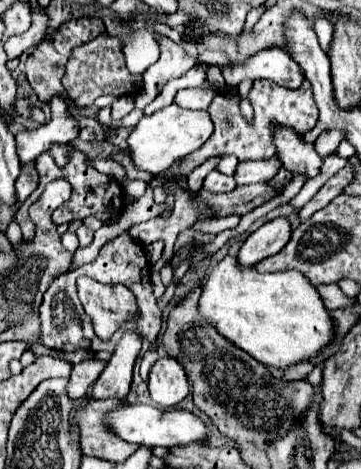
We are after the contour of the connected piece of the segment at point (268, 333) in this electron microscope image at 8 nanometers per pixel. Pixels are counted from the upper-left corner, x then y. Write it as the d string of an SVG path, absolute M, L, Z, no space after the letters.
M224 257L208 275L208 279L202 283L202 295L198 299L198 311L204 317L204 321L214 327L222 337L226 337L236 347L242 347L248 355L252 355L256 361L268 365L268 367L280 367L286 369L294 363L312 359L322 351L330 339L334 337L334 325L330 313L324 309L324 303L314 287L298 273L298 271L286 271L286 273L258 273L254 269L244 269L238 265L234 257Z

